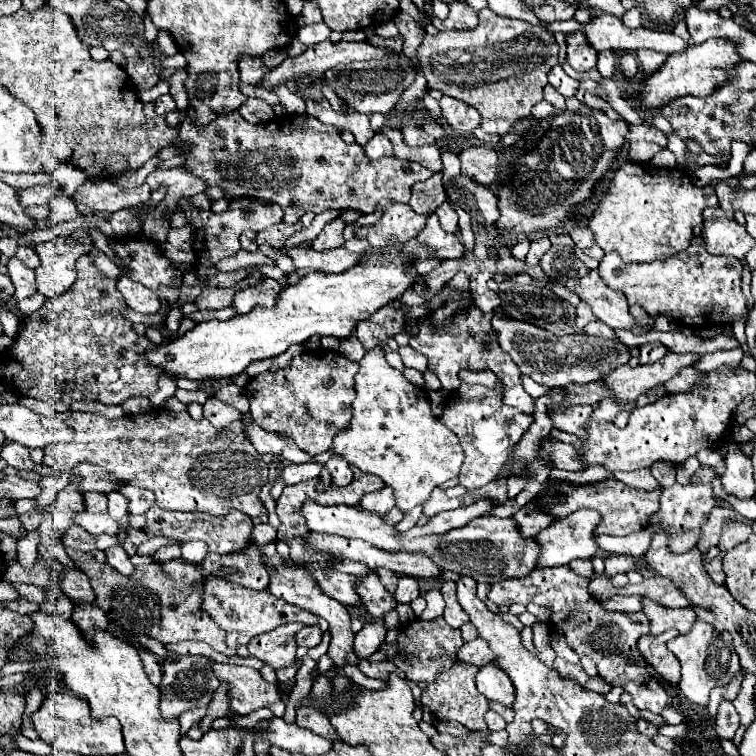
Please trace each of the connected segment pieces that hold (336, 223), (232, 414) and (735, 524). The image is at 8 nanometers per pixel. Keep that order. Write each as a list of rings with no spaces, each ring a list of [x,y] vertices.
[[[337,217],[333,219],[331,223],[327,223],[323,227],[323,231],[319,233],[317,237],[317,251],[325,251],[325,249],[335,249],[335,247],[341,247],[345,241],[343,241],[343,227],[345,223]]]
[[[209,397],[209,399],[207,399],[207,403],[203,405],[203,417],[205,417],[207,421],[211,421],[211,425],[213,425],[213,427],[225,429],[231,421],[239,419],[239,417],[241,417],[241,413],[239,413],[237,409],[229,407],[227,403],[223,403],[223,401],[215,399],[215,397]]]
[[[725,521],[723,525],[723,531],[721,531],[721,539],[717,543],[719,551],[729,551],[731,547],[735,547],[737,543],[743,543],[749,535],[751,535],[751,529],[749,525],[741,523],[741,521]]]

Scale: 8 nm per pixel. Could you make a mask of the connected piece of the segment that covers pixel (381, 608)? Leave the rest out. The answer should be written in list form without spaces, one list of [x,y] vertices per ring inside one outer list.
[[[371,571],[363,577],[359,577],[357,583],[357,593],[363,599],[363,605],[367,607],[367,611],[371,613],[373,619],[381,619],[383,615],[387,615],[391,609],[397,607],[397,601],[393,599],[393,595],[383,587],[383,583],[379,581],[379,577]]]

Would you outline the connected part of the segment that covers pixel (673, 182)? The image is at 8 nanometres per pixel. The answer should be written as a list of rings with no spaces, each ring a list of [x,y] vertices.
[[[623,163],[615,173],[605,189],[601,201],[597,203],[591,219],[589,229],[595,235],[595,243],[607,253],[617,251],[625,263],[651,263],[651,261],[665,261],[689,247],[693,237],[693,227],[703,221],[701,213],[707,209],[719,207],[719,199],[713,187],[697,187],[691,177],[681,169],[661,169],[649,163]]]

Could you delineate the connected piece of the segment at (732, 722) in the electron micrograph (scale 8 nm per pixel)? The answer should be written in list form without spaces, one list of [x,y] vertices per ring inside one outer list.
[[[723,701],[721,707],[719,707],[717,721],[715,721],[717,735],[723,737],[723,739],[733,739],[737,725],[739,725],[739,717],[735,715],[735,707],[733,707],[733,703],[731,703],[731,701]]]

